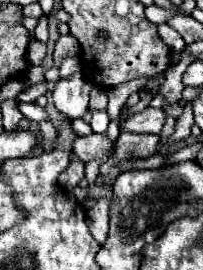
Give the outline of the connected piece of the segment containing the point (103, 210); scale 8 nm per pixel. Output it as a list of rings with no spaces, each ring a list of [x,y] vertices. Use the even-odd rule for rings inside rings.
[[[95,199],[95,207],[91,211],[87,211],[87,219],[89,219],[89,229],[91,229],[91,235],[99,241],[99,245],[105,243],[107,239],[107,211],[109,211],[109,205],[105,203],[105,199]]]

